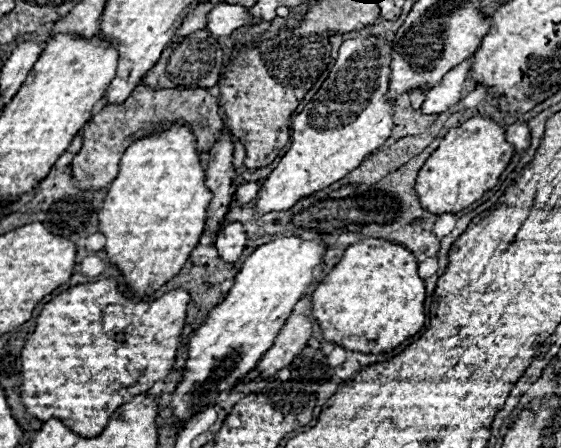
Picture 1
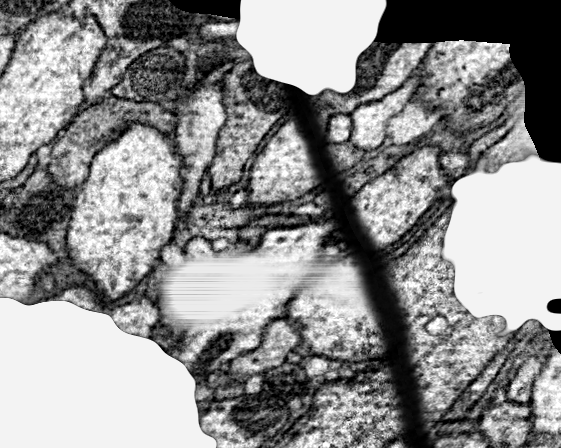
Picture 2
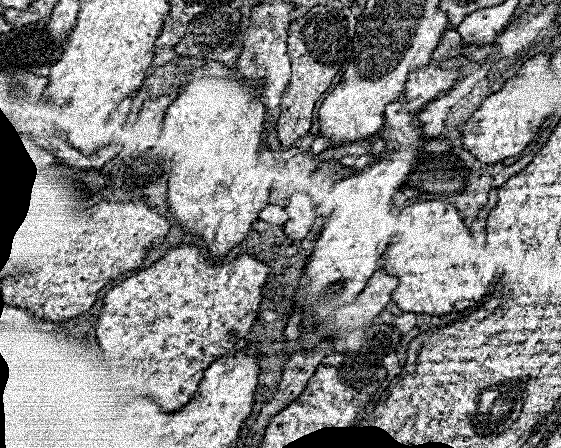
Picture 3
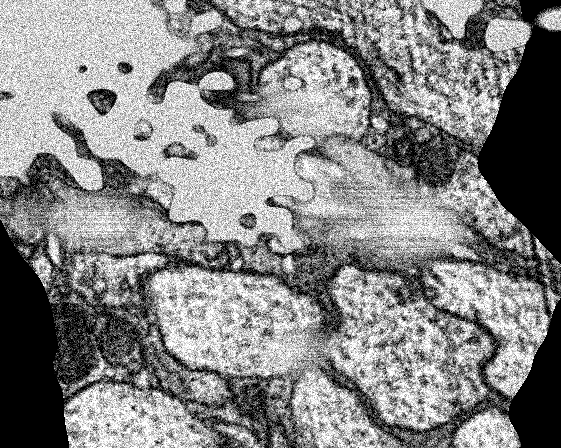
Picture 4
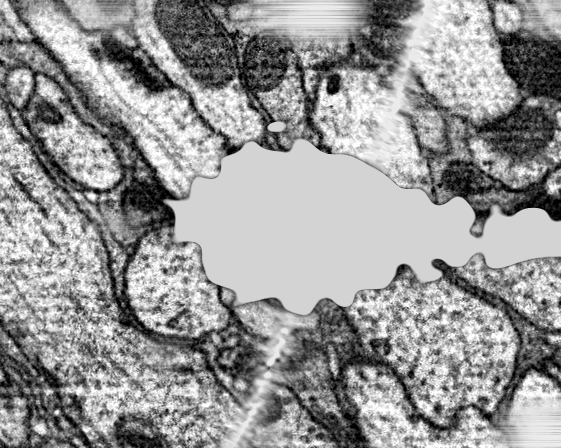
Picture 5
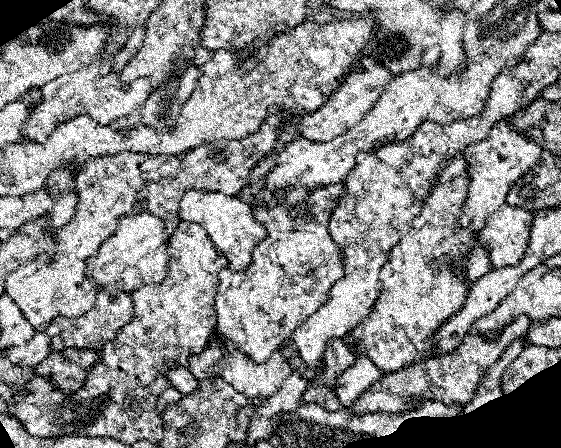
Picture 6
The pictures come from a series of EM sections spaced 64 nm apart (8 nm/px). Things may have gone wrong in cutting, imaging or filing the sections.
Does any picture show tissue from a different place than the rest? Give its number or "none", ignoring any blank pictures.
6

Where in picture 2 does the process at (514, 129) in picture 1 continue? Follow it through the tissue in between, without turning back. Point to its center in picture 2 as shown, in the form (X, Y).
(457, 162)

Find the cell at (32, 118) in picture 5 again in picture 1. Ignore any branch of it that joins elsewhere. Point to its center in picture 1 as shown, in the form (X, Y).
(473, 157)

